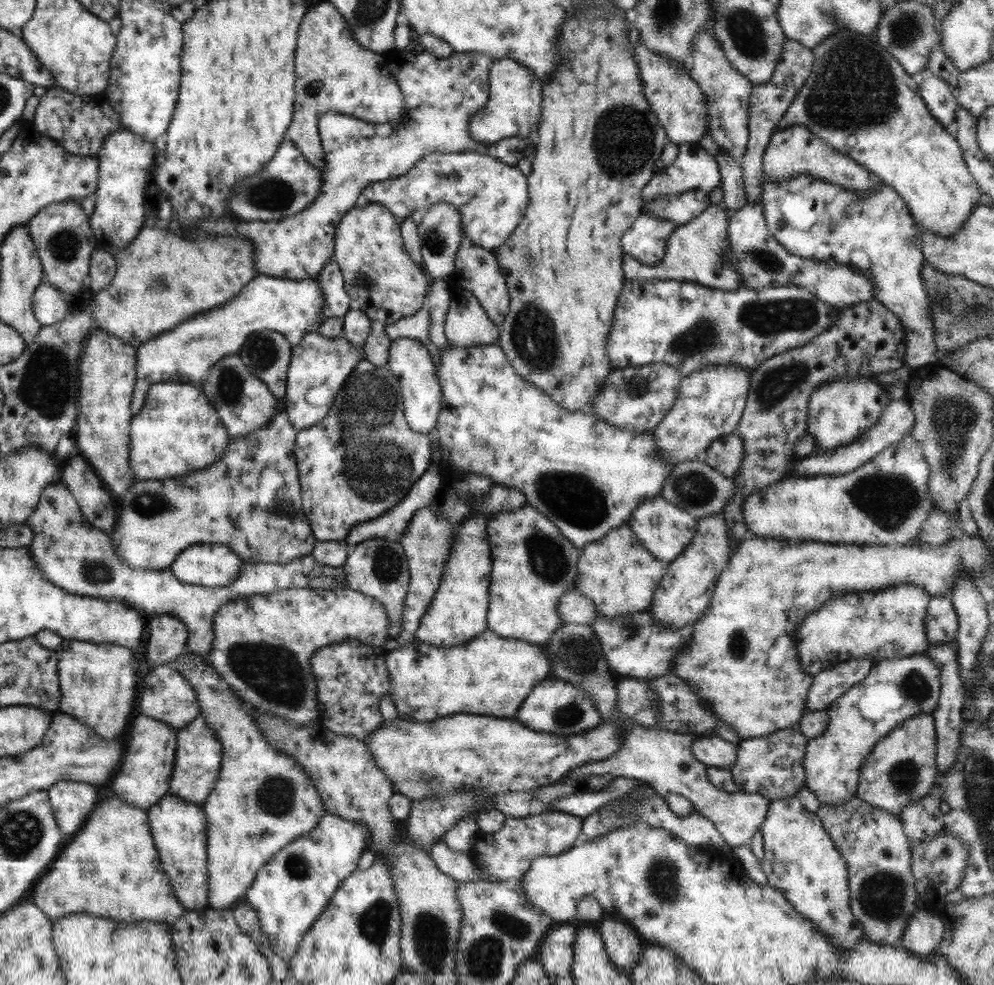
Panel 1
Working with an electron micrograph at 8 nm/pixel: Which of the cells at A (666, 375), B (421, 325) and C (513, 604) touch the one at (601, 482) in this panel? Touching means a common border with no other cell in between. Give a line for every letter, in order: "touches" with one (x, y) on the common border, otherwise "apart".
A: touches (616, 427)
B: touches (438, 358)
C: touches (553, 524)

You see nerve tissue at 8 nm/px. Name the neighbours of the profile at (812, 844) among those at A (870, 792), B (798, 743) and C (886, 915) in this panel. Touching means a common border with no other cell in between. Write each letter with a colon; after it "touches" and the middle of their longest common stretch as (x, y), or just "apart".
A: apart
B: touches (781, 798)
C: touches (846, 871)

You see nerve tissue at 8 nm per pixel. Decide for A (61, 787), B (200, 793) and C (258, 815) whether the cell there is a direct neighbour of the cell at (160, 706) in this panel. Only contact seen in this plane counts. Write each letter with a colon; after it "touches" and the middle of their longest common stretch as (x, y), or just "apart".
A: apart
B: touches (187, 722)
C: touches (190, 687)

